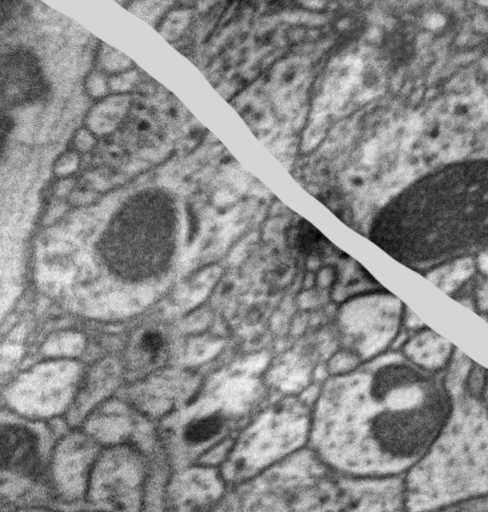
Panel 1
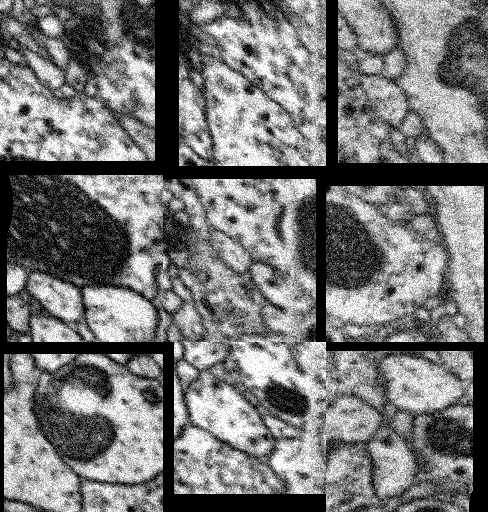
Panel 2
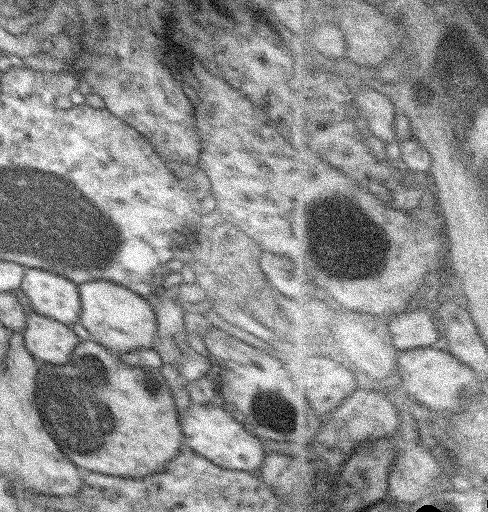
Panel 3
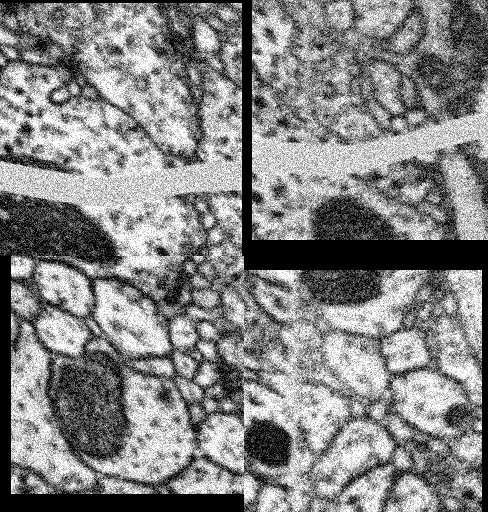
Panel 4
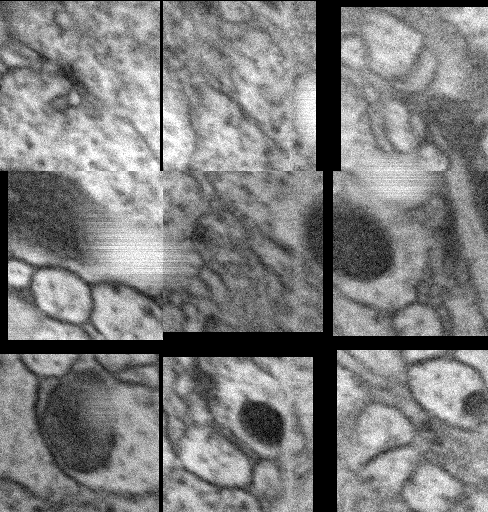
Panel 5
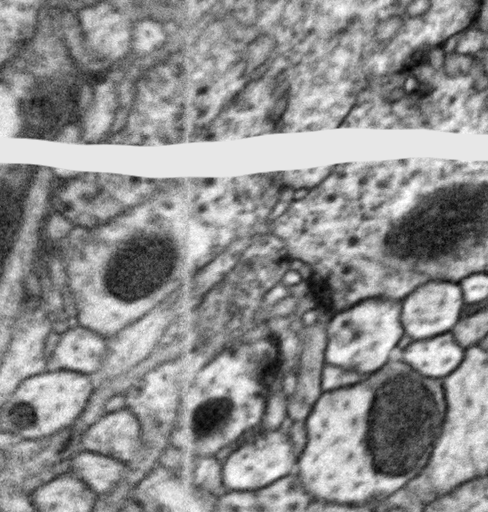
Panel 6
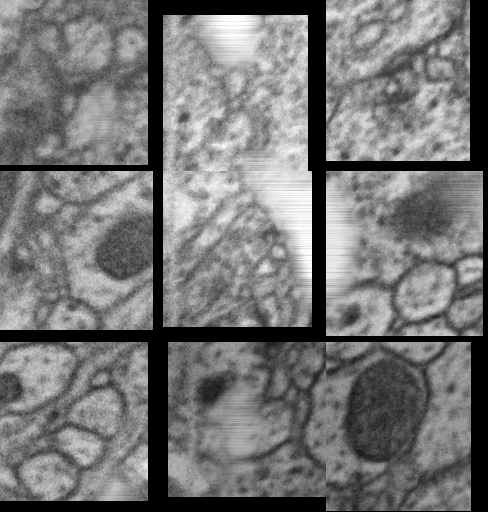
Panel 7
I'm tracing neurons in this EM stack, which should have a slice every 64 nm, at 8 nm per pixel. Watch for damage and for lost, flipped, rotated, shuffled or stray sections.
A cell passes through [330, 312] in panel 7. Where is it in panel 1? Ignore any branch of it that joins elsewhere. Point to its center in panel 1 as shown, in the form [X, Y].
[365, 324]

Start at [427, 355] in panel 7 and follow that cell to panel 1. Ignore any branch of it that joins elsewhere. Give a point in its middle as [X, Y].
[431, 349]

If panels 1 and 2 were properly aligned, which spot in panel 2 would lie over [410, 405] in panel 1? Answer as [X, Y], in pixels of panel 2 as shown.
[72, 406]

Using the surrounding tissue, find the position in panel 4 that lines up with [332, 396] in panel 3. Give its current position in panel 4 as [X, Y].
[326, 425]

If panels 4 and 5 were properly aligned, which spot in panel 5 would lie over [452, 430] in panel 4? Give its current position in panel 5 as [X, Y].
[469, 416]

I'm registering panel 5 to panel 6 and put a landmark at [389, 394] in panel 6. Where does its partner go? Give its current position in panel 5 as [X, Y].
[94, 393]

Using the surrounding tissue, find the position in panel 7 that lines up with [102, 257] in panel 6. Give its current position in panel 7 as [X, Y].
[92, 232]

